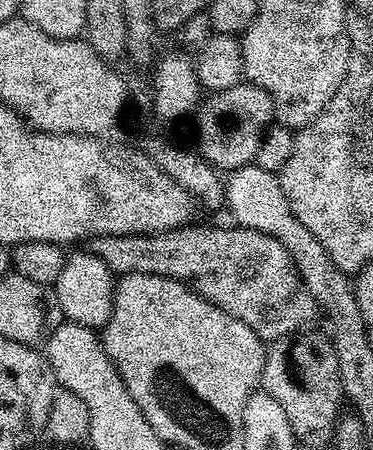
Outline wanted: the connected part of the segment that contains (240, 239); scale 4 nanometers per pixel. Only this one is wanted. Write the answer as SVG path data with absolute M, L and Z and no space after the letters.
M198 222L190 223L183 228L172 228L170 232L155 232L151 236L94 236L88 241L87 250L91 254L95 254L103 262L107 262L107 266L115 274L124 274L126 272L146 272L152 276L166 276L172 280L177 280L181 284L186 284L188 288L192 288L194 292L198 292L205 300L210 300L215 306L219 306L227 314L231 314L235 318L239 318L239 322L243 322L247 326L251 326L251 330L257 335L262 342L272 342L274 340L284 340L286 336L294 335L306 327L308 320L313 320L319 316L319 305L308 289L302 282L297 267L293 264L293 256L285 247L275 238L271 238L267 234L263 234L259 230L251 230L240 226L232 226L233 228L204 228Z

